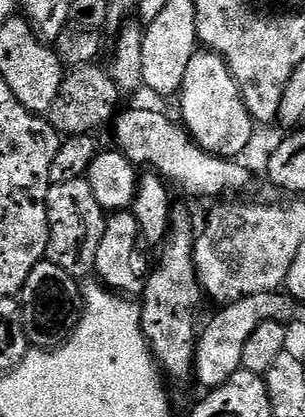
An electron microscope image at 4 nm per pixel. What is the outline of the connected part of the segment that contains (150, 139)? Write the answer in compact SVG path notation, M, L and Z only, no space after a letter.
M133 108L125 113L122 111L114 119L114 126L115 146L120 153L136 166L151 169L189 196L213 198L227 192L241 192L253 180L248 168L241 165L240 161L208 154L192 141L184 127L157 110Z

